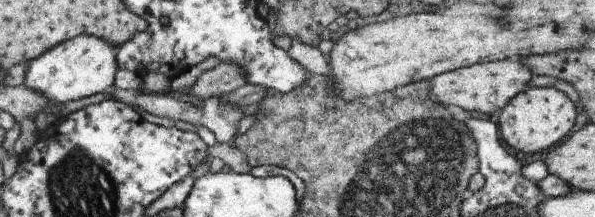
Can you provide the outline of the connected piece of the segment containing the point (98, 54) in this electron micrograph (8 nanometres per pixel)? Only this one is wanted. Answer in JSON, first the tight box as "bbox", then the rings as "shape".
{"bbox":[24,35,121,105],"shape":[[[82,35],[72,41],[66,41],[46,55],[34,59],[30,67],[26,67],[24,84],[37,92],[42,92],[56,105],[68,103],[74,99],[90,97],[96,93],[111,91],[116,81],[116,73],[121,66],[117,53],[120,47],[104,38],[93,35]]]}

